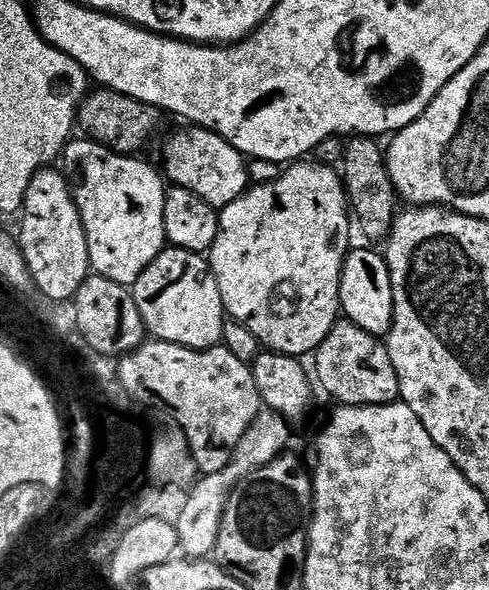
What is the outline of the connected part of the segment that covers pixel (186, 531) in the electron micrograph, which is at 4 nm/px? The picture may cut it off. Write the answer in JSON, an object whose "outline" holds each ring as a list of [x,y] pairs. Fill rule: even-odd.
{"outline":[[[266,408],[258,419],[250,426],[250,431],[234,451],[232,460],[220,472],[199,477],[193,483],[192,489],[185,495],[183,510],[176,523],[178,527],[178,544],[181,553],[191,560],[206,560],[214,554],[216,540],[220,536],[222,514],[230,499],[230,493],[237,488],[252,472],[256,472],[273,458],[279,457],[287,449],[290,442],[291,423],[281,414]],[[194,490],[194,491],[193,491]]]}

